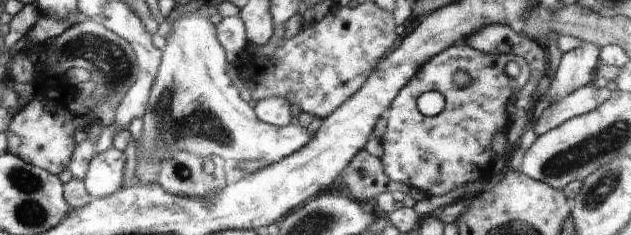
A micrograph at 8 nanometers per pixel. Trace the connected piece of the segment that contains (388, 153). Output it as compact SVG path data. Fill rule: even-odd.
M456 44L440 54L433 56L425 62L418 72L408 81L404 88L398 91L385 115L387 126L381 138L384 149L380 160L386 176L394 182L404 183L409 187L421 190L427 196L442 196L448 194L468 182L482 181L488 176L490 166L496 158L491 149L493 136L501 132L507 126L508 115L512 102L512 90L520 90L528 82L530 71L527 62L513 54L489 55L468 44ZM508 62L516 62L520 67L520 73L516 78L510 77L504 71ZM466 72L470 76L470 84L459 88L456 82L456 74ZM426 91L440 92L445 98L444 110L433 117L424 116L417 107L417 98Z

